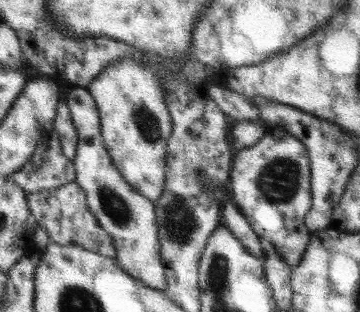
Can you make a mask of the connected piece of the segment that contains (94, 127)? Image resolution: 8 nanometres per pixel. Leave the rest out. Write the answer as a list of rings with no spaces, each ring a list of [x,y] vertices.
[[[85,87],[72,88],[66,93],[65,102],[79,140],[73,159],[75,182],[84,191],[92,215],[112,236],[121,269],[140,283],[163,291],[166,289],[166,277],[156,229],[155,202],[132,188],[112,163],[104,147],[98,107],[91,93]]]

